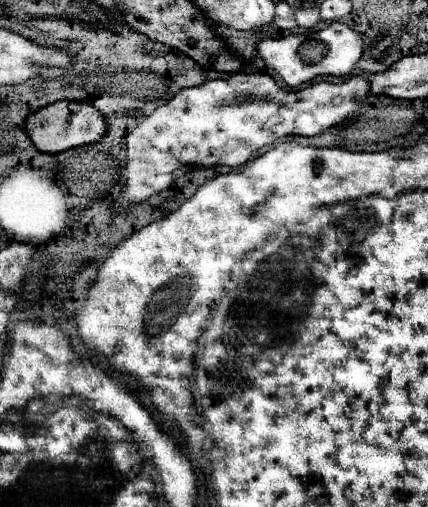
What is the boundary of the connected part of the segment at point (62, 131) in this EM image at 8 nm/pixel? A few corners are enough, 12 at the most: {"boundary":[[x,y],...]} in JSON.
{"boundary":[[54,102],[26,120],[46,154],[92,144],[104,116],[84,102]]}

